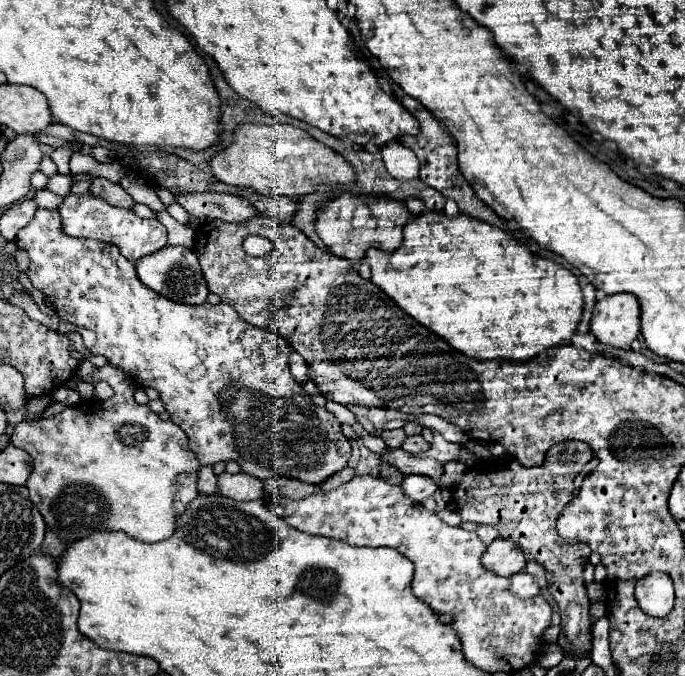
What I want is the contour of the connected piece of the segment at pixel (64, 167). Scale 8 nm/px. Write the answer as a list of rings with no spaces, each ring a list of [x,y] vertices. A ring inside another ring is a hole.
[[[55,149],[51,153],[51,159],[57,165],[57,171],[63,175],[69,175],[69,159],[71,159],[71,149]]]

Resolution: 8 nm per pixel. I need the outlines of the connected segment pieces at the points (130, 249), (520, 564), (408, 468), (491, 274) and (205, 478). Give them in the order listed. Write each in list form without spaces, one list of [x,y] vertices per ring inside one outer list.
[[[67,193],[59,205],[59,215],[61,215],[61,223],[63,223],[63,231],[69,237],[87,237],[87,239],[97,239],[109,245],[119,247],[119,253],[123,257],[127,257],[129,261],[137,261],[145,255],[151,255],[159,249],[163,249],[167,245],[167,229],[161,225],[161,221],[157,219],[141,219],[137,217],[131,209],[121,209],[115,205],[105,203],[103,199],[87,193],[75,195],[75,193]]]
[[[501,537],[495,539],[483,555],[483,565],[501,577],[509,577],[509,575],[523,571],[525,563],[527,563],[527,559],[525,559],[521,547],[513,541],[505,541]]]
[[[391,449],[389,453],[381,455],[381,459],[395,465],[403,475],[427,475],[431,479],[437,479],[437,483],[443,475],[443,465],[439,461],[429,457],[413,457],[403,449]]]
[[[425,213],[419,217],[413,217],[411,223],[405,227],[405,239],[403,245],[393,251],[379,251],[379,249],[369,249],[367,251],[367,263],[371,265],[371,281],[383,289],[407,315],[411,315],[413,319],[417,319],[421,325],[425,325],[429,331],[433,331],[435,335],[443,337],[455,351],[475,357],[475,359],[505,359],[505,361],[513,361],[513,363],[527,363],[533,357],[537,357],[539,353],[543,353],[549,347],[559,347],[559,345],[569,345],[573,333],[577,331],[577,325],[581,321],[581,313],[583,313],[583,293],[581,287],[577,283],[577,277],[559,267],[557,263],[549,261],[549,259],[541,259],[535,257],[525,245],[521,245],[519,241],[515,241],[513,237],[507,235],[507,231],[501,231],[499,227],[493,227],[489,223],[483,223],[479,219],[473,219],[469,215],[459,213],[457,217],[447,217],[445,213]]]
[[[201,467],[201,469],[199,469],[197,489],[199,489],[199,493],[203,493],[203,495],[217,495],[217,493],[219,493],[217,475],[213,473],[211,467]]]

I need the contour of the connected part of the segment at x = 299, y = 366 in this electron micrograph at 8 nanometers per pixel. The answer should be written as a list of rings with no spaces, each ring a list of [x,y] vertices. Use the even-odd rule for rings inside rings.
[[[291,353],[289,355],[289,367],[291,367],[291,373],[297,381],[309,381],[309,377],[307,377],[309,365],[303,361],[303,357],[299,357],[297,353]]]

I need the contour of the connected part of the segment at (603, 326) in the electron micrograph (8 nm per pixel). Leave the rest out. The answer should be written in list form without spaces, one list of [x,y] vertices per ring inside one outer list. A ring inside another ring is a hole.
[[[617,293],[597,301],[591,333],[605,345],[629,349],[639,337],[639,303],[631,293]]]

